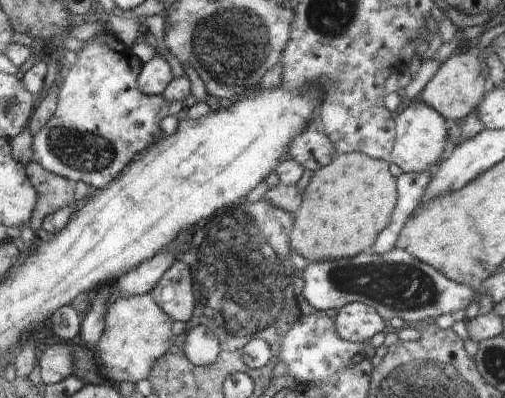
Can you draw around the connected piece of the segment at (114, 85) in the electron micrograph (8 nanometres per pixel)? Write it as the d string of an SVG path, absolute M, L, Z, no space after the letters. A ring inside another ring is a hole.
M108 29L96 33L90 41L85 41L84 47L77 52L78 61L63 66L57 83L58 103L54 115L33 135L31 161L75 183L84 181L91 190L97 191L108 187L110 181L114 181L133 161L134 155L160 141L164 136L160 121L168 115L178 115L185 105L181 101L166 101L161 95L144 95L137 84L141 61L133 55L131 46L116 39Z

